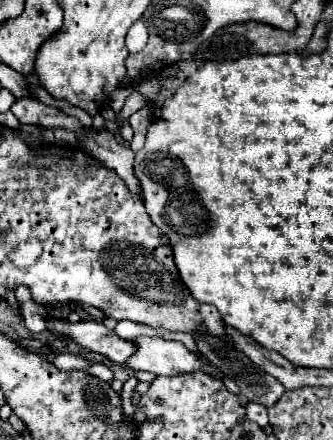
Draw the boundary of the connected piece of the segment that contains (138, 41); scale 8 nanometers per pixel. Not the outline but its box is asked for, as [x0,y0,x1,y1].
[125,18,149,53]

